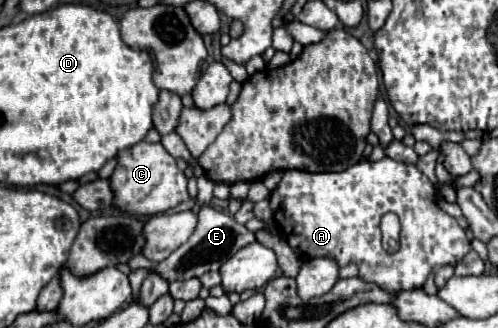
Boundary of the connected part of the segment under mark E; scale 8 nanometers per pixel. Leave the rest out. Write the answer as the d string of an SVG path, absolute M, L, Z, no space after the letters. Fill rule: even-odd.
M200 206L198 212L198 224L194 234L188 238L186 244L182 244L178 250L174 250L166 260L162 260L160 264L154 264L152 268L138 268L130 272L130 284L132 284L132 294L136 296L142 280L150 274L156 272L162 278L166 278L168 282L176 282L176 280L188 280L188 278L200 278L202 274L210 272L210 270L218 270L220 264L224 264L230 256L236 254L236 250L248 246L256 242L254 232L246 230L246 226L238 224L230 214L226 212L218 212L210 206Z

